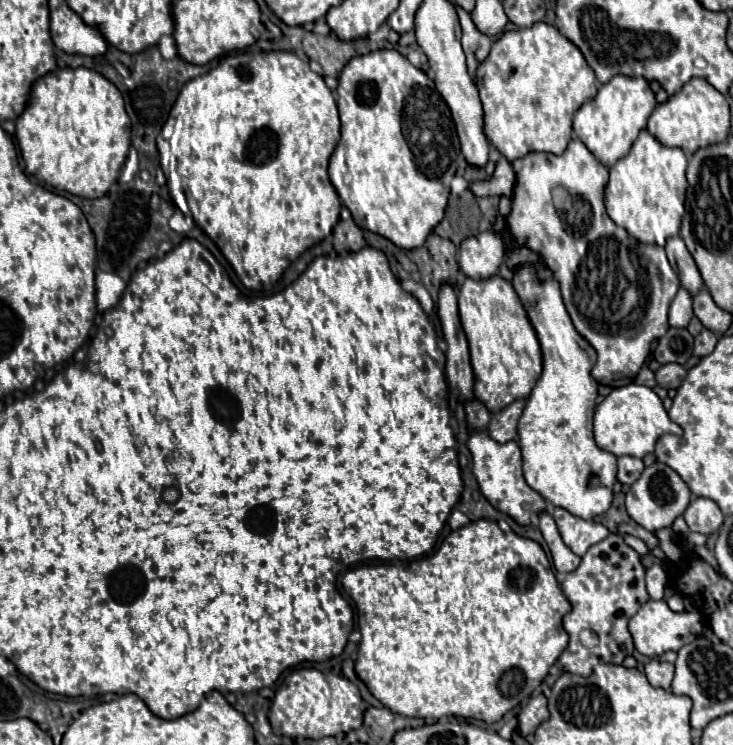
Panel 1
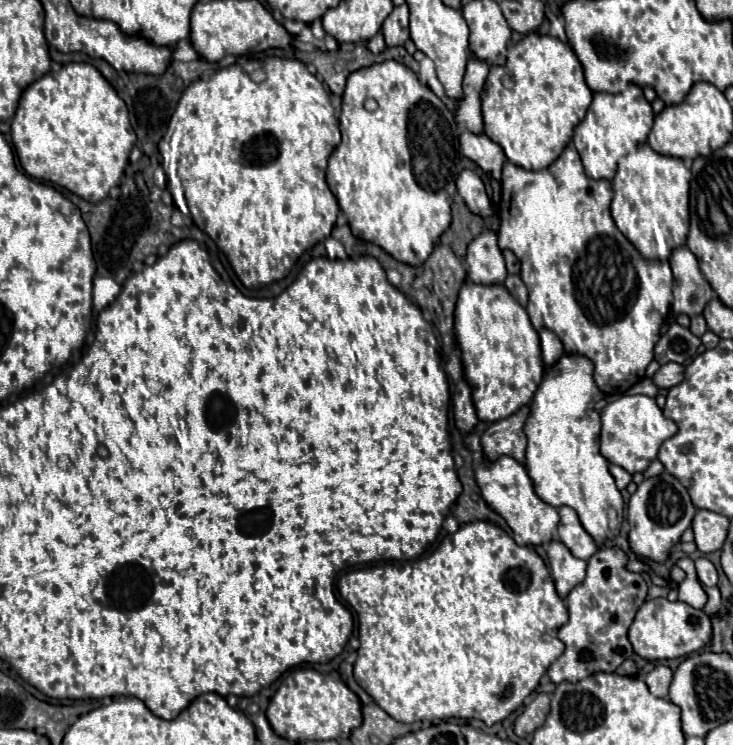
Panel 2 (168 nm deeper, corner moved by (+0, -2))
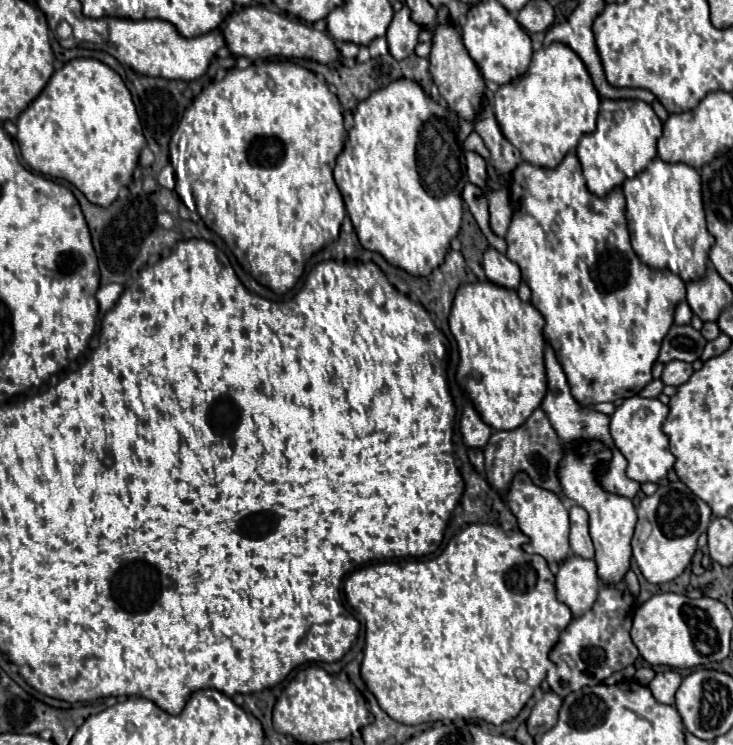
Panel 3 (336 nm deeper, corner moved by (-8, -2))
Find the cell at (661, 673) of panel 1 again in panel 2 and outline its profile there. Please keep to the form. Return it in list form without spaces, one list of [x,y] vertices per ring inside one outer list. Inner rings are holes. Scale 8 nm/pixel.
[[[656,666],[646,678],[644,678],[648,690],[658,698],[668,698],[668,688],[672,682],[672,670],[668,666]]]

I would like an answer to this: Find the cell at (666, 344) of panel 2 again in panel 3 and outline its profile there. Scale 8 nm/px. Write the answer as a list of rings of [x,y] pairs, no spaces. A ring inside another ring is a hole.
[[[690,324],[686,326],[672,326],[666,338],[662,340],[660,356],[658,360],[668,364],[670,360],[684,360],[684,362],[696,362],[702,356],[706,340],[698,330],[694,330]]]

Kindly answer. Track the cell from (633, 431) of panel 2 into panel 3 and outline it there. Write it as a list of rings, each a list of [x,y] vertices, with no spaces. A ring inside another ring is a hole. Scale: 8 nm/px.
[[[642,396],[626,398],[616,408],[616,412],[610,416],[610,436],[614,440],[614,446],[628,460],[626,474],[628,474],[628,478],[632,478],[640,484],[658,482],[674,466],[676,458],[670,454],[668,436],[662,430],[666,416],[668,416],[666,404],[662,404],[658,398],[642,398]]]

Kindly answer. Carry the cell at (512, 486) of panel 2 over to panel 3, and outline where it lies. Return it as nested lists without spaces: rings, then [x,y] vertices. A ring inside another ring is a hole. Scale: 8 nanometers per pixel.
[[[518,472],[504,494],[504,500],[510,508],[510,512],[516,516],[520,530],[530,538],[530,544],[524,546],[528,554],[538,554],[546,562],[562,562],[570,554],[570,544],[568,544],[568,532],[570,532],[570,522],[568,522],[568,510],[564,502],[560,500],[558,494],[538,488],[528,474]]]

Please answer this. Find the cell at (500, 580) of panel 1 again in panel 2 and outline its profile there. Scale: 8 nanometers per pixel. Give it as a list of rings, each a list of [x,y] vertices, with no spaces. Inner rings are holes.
[[[470,522],[462,524],[456,534],[446,536],[440,546],[426,558],[414,558],[408,562],[390,562],[382,566],[370,566],[362,570],[350,570],[338,580],[338,592],[342,600],[358,614],[358,632],[360,632],[360,648],[358,658],[354,662],[354,678],[356,682],[376,700],[376,704],[388,712],[394,720],[400,722],[416,722],[416,720],[446,720],[446,718],[476,718],[486,722],[488,726],[510,716],[538,686],[540,678],[548,670],[548,666],[564,652],[564,644],[558,640],[558,630],[568,620],[568,610],[564,600],[556,594],[552,576],[544,564],[544,560],[530,548],[518,546],[512,536],[508,536],[502,528],[490,522]]]

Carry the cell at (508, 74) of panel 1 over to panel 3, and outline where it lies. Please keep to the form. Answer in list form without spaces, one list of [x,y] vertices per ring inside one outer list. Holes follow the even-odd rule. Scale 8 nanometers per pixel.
[[[560,42],[536,50],[526,74],[498,86],[494,92],[494,114],[502,134],[518,148],[522,160],[538,168],[556,168],[576,148],[582,134],[596,130],[598,106],[600,94],[584,62]]]

